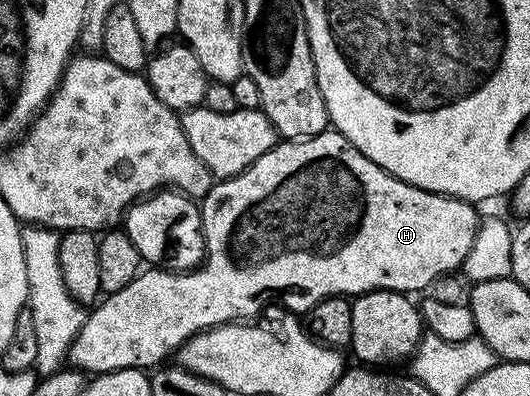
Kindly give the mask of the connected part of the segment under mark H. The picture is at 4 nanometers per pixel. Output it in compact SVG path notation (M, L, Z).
M327 129L310 139L278 142L245 171L214 182L200 200L199 206L201 223L205 226L204 263L200 267L184 273L164 269L145 269L135 277L135 281L131 281L131 285L127 285L127 289L119 289L119 293L114 295L105 295L103 301L98 302L86 314L85 323L69 347L67 359L76 370L86 373L104 373L119 369L131 369L132 367L156 368L158 365L164 364L166 362L164 359L169 354L170 358L192 335L197 335L201 331L218 327L224 323L249 321L260 316L257 314L268 305L269 299L273 303L282 303L285 306L282 308L286 312L308 313L315 305L319 305L319 301L329 298L330 295L356 297L375 290L393 290L404 293L421 291L424 287L431 286L440 275L445 275L448 271L455 270L456 267L458 270L464 264L467 253L471 253L473 248L479 222L479 214L477 215L476 209L473 208L476 206L472 202L454 199L447 195L436 195L434 191L424 191L410 183L399 181L398 178L386 173L379 165L375 165L375 161L368 159L362 151L355 149L355 145L351 145L351 141L347 141L347 137L343 137L336 129Z

